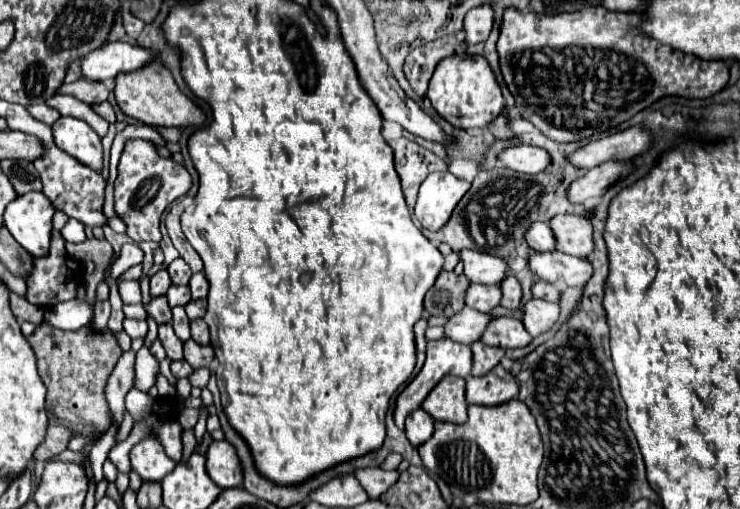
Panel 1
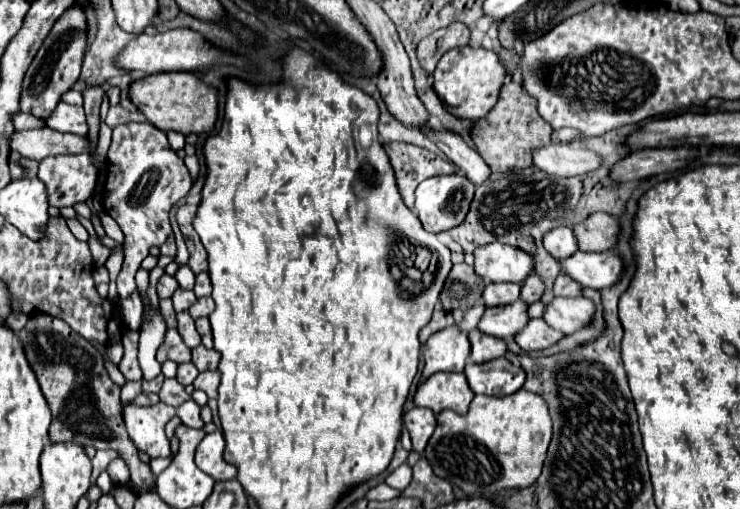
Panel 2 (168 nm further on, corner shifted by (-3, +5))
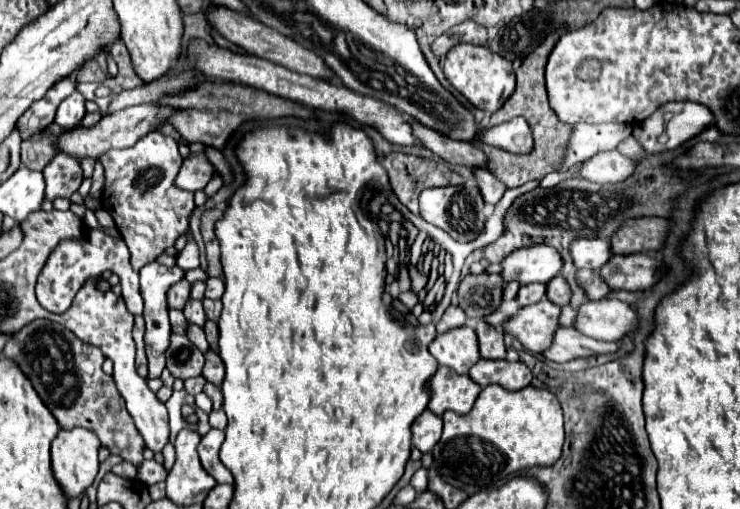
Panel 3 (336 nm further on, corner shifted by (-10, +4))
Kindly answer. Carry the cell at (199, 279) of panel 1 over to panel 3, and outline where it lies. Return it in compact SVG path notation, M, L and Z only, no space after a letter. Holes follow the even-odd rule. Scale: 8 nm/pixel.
M210 277L206 281L206 297L208 299L220 299L224 295L224 281L220 277Z

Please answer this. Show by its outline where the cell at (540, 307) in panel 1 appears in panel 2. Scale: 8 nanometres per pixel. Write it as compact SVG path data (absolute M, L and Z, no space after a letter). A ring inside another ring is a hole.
M585 296L553 298L553 302L549 302L543 312L543 320L553 330L559 330L563 334L573 334L575 330L579 330L583 324L591 320L593 312L595 306Z

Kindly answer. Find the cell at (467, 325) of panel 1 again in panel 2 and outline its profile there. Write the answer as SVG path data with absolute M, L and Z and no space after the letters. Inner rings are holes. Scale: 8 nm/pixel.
M517 300L507 306L497 306L497 308L485 308L477 330L483 334L495 336L495 338L511 338L515 332L519 332L521 326L527 322L527 302Z

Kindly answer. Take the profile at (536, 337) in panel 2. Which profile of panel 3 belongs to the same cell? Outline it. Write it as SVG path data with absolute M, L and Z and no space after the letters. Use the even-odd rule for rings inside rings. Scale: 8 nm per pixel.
M560 327L558 335L554 335L554 347L550 347L550 351L544 351L544 357L556 363L566 363L578 357L592 357L592 355L598 357L598 355L616 353L618 349L620 349L618 343L598 341L582 335L576 329Z

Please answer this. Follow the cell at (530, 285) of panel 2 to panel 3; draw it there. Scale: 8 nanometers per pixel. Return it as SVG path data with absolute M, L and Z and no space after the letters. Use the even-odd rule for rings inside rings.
M556 275L550 283L548 283L548 295L546 295L552 303L558 303L560 307L570 303L572 297L572 289L568 285L568 281L562 275Z

